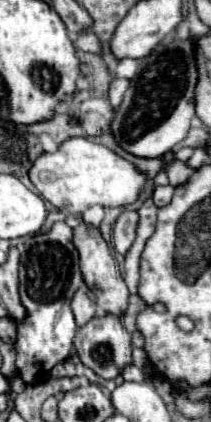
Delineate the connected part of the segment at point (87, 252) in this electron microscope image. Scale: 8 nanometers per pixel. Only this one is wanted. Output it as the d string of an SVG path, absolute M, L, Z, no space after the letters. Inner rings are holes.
M79 224L77 228L73 228L73 244L79 252L79 266L81 266L81 274L83 280L87 284L87 288L95 294L97 304L101 306L101 310L105 310L107 314L121 314L127 308L127 286L119 274L119 266L115 262L115 258L111 256L111 250L107 246L107 242L103 240L101 232L97 226L91 224Z

